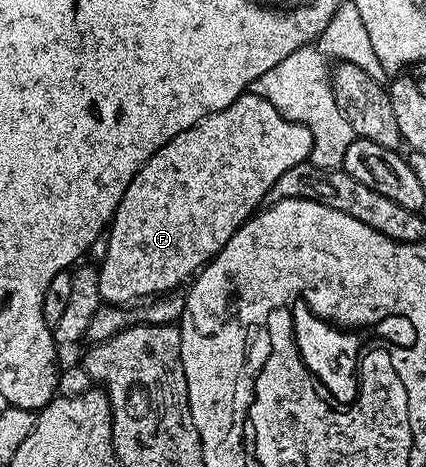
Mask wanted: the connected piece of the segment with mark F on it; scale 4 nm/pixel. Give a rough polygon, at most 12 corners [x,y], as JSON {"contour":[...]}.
{"contour":[[239,96],[137,170],[107,228],[109,305],[188,284],[311,129]]}

